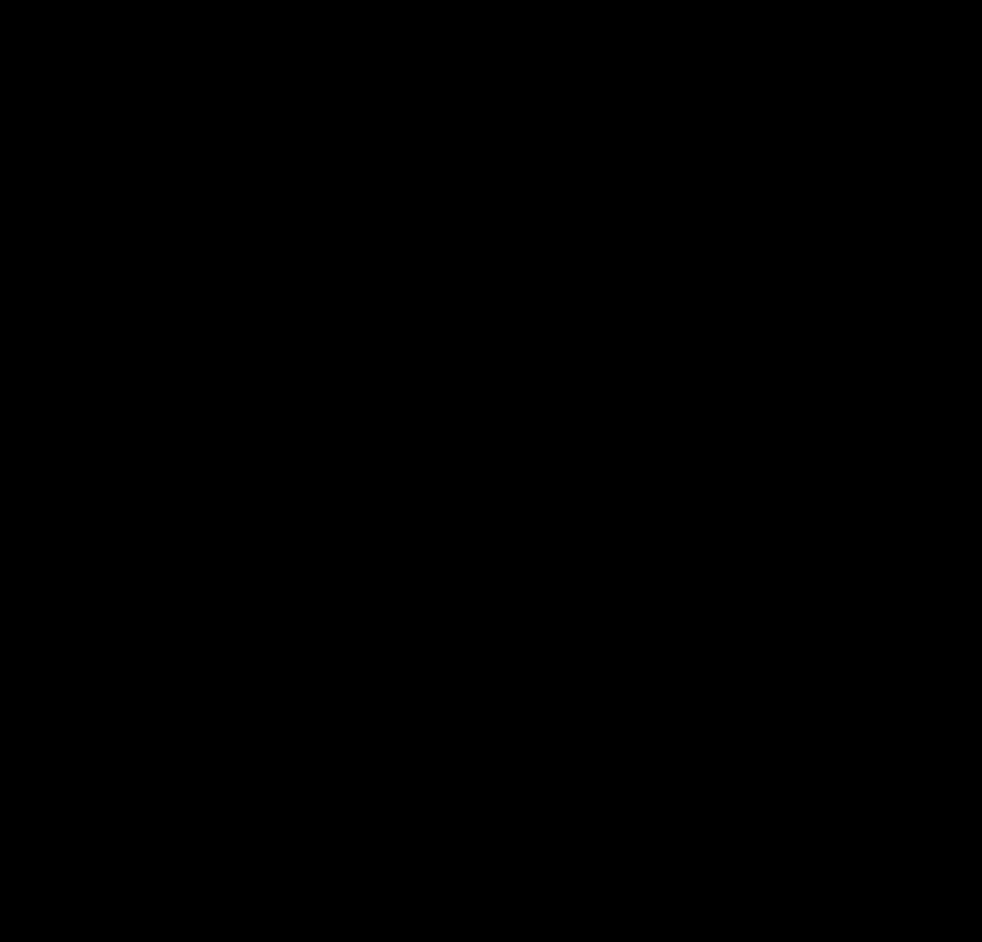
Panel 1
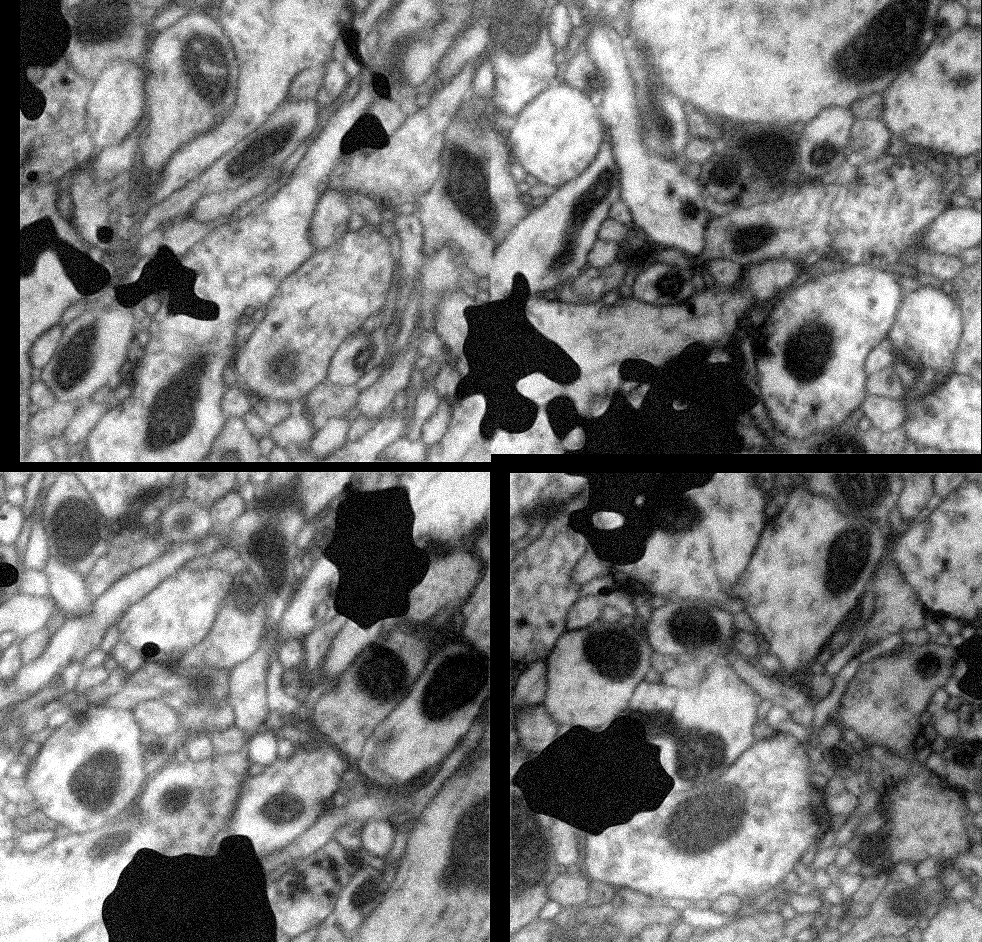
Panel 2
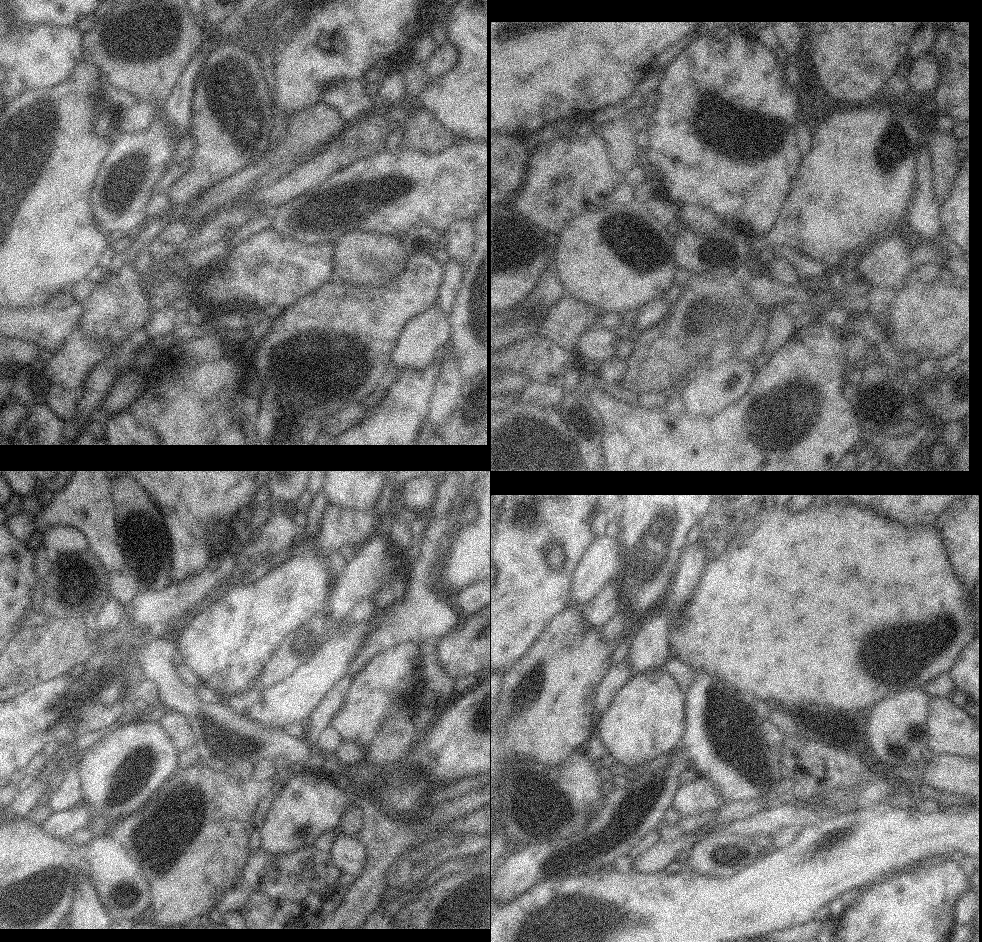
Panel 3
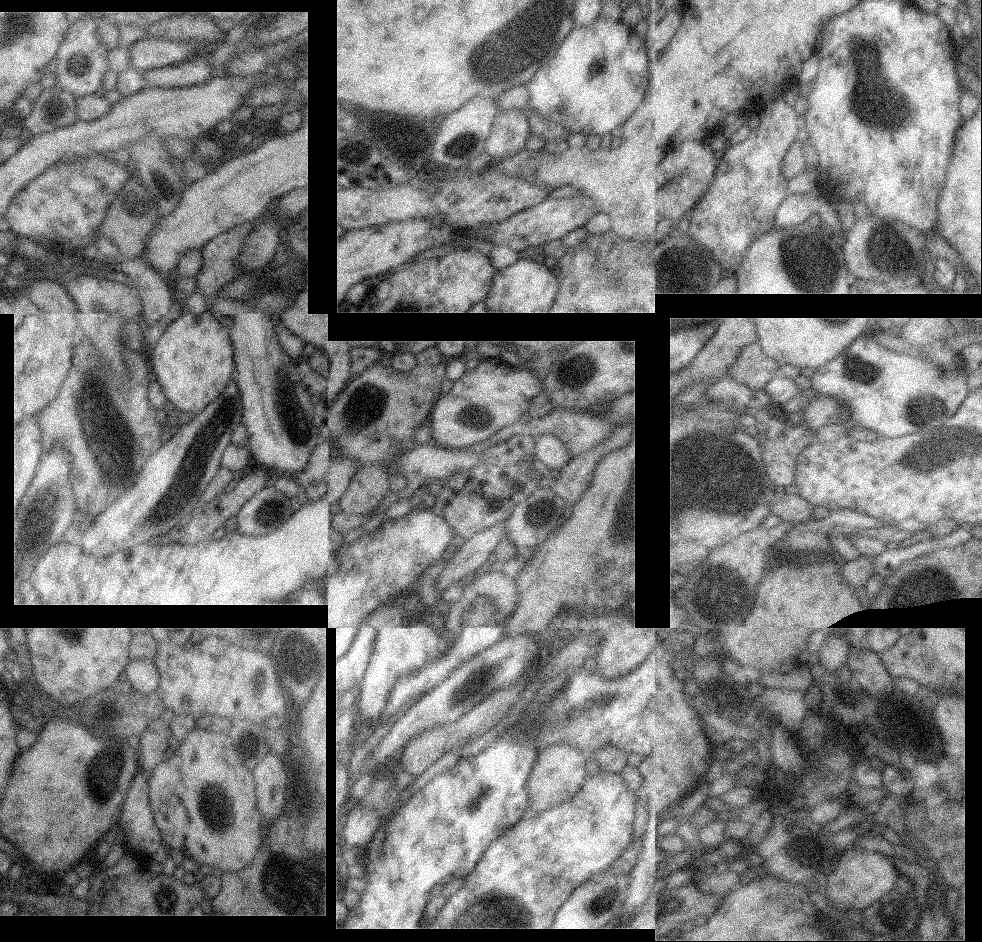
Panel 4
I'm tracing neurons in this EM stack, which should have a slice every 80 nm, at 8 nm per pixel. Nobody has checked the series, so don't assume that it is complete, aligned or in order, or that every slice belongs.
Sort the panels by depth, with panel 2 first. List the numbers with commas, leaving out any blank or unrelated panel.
2, 4, 3

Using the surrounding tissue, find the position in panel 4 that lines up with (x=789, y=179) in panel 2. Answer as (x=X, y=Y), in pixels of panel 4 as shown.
(x=417, y=165)

